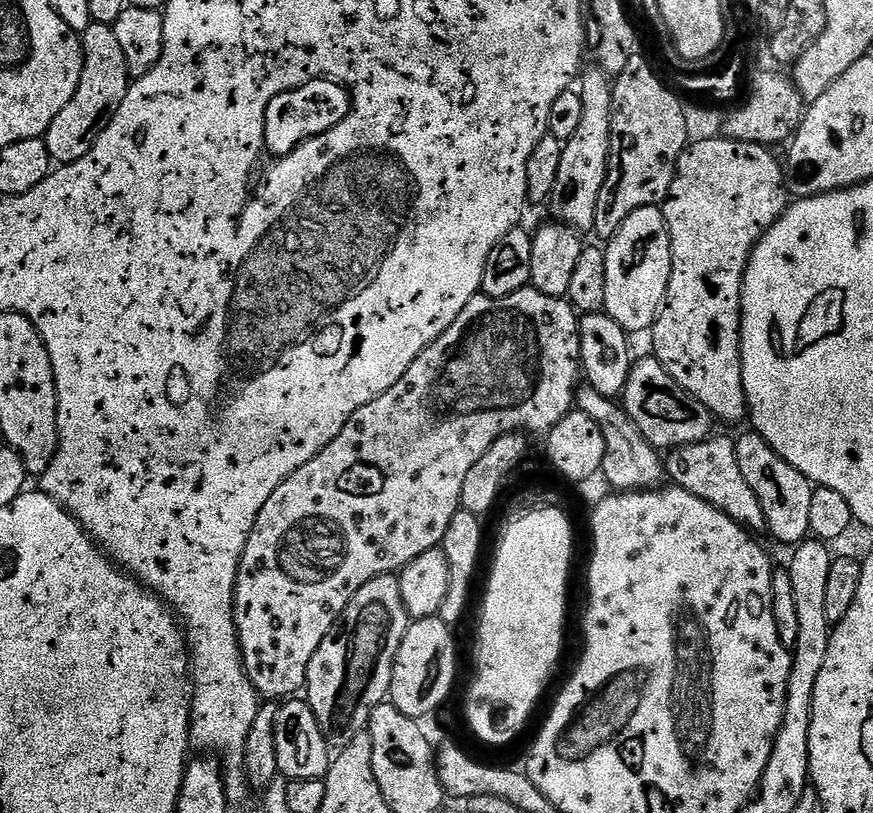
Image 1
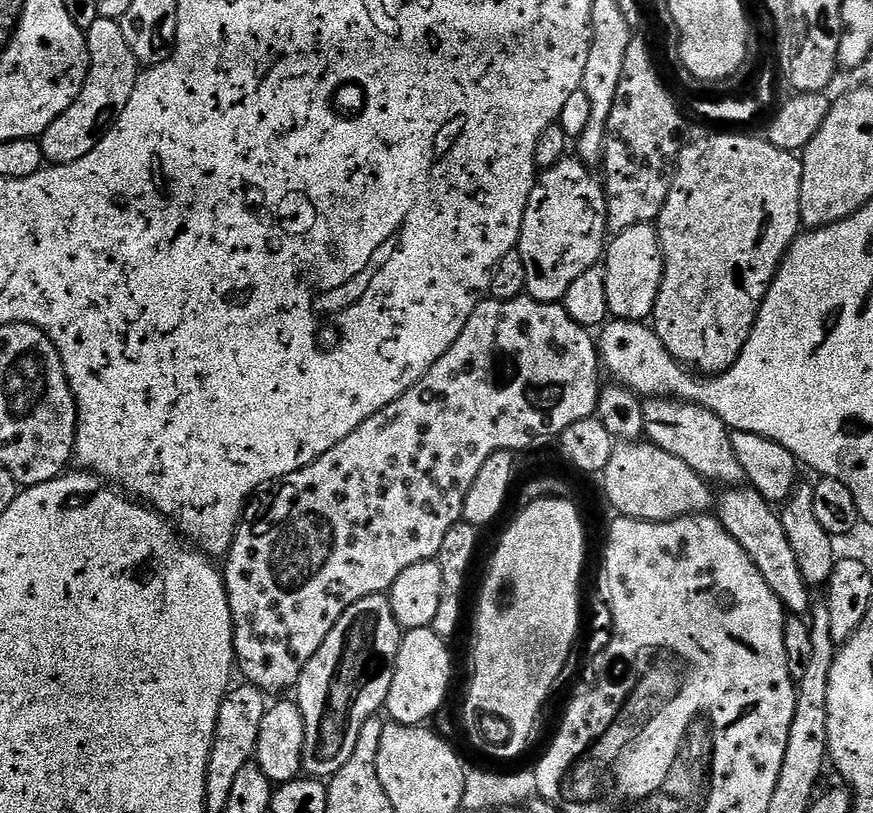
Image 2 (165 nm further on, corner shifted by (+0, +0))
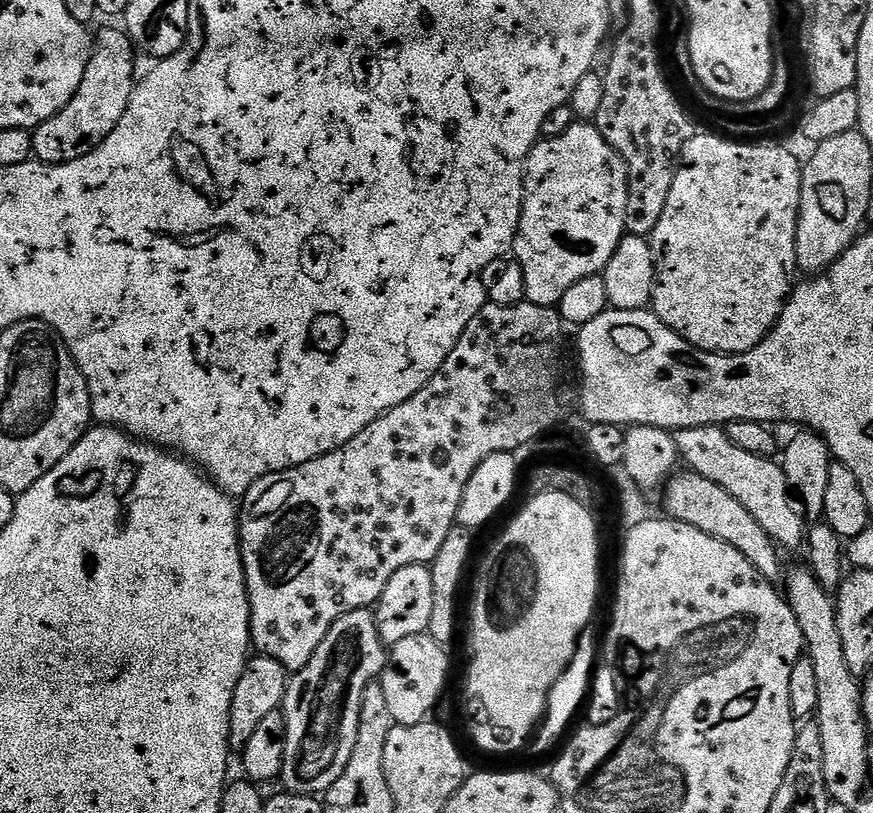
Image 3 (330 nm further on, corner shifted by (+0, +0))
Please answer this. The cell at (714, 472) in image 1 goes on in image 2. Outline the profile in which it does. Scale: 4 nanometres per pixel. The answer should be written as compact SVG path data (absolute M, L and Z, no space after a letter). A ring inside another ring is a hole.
M732 486L721 491L718 496L718 519L720 525L729 532L750 554L750 562L758 566L762 578L766 578L766 586L778 594L778 598L784 603L785 609L792 614L804 614L809 611L810 589L802 578L802 570L798 570L798 562L794 559L794 549L790 546L790 538L786 538L786 530L782 530L782 522L777 509L762 498L751 486Z

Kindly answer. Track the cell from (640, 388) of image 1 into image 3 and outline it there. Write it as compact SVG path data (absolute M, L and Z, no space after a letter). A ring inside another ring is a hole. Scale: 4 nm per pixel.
M714 424L701 428L682 428L675 433L675 437L679 459L683 463L685 460L688 463L685 465L691 471L697 472L702 478L710 478L710 482L718 482L722 490L734 494L734 498L738 498L738 502L742 502L742 506L746 506L746 510L758 518L758 526L762 526L762 530L766 530L781 549L805 547L805 517L798 511L783 467L775 459L750 454L750 450L734 446L727 431Z

